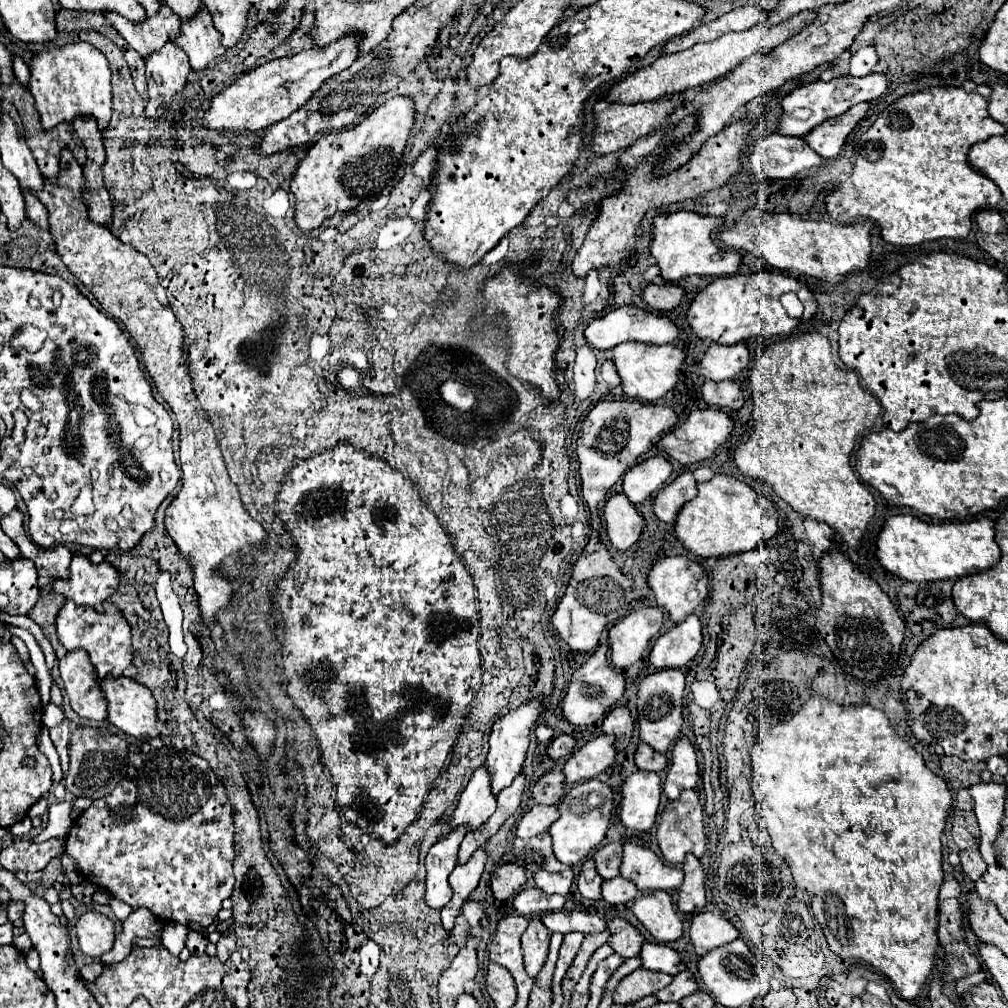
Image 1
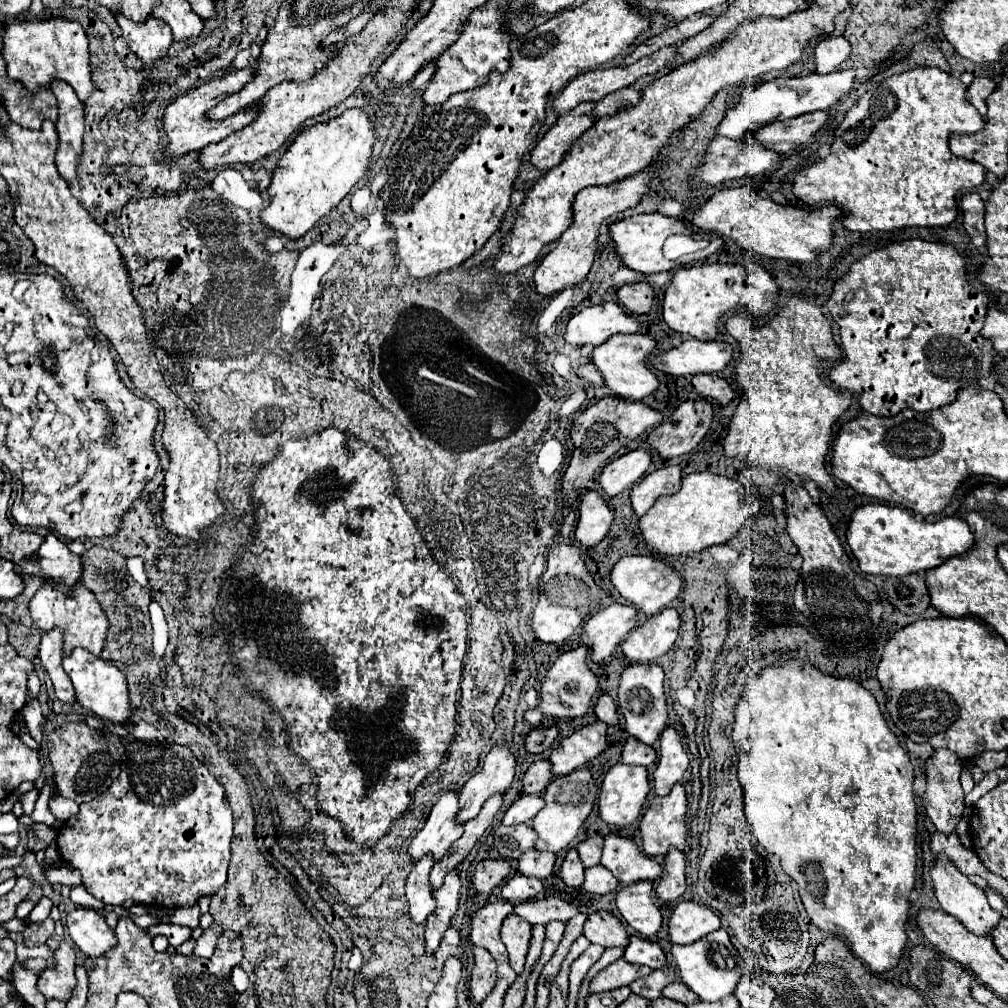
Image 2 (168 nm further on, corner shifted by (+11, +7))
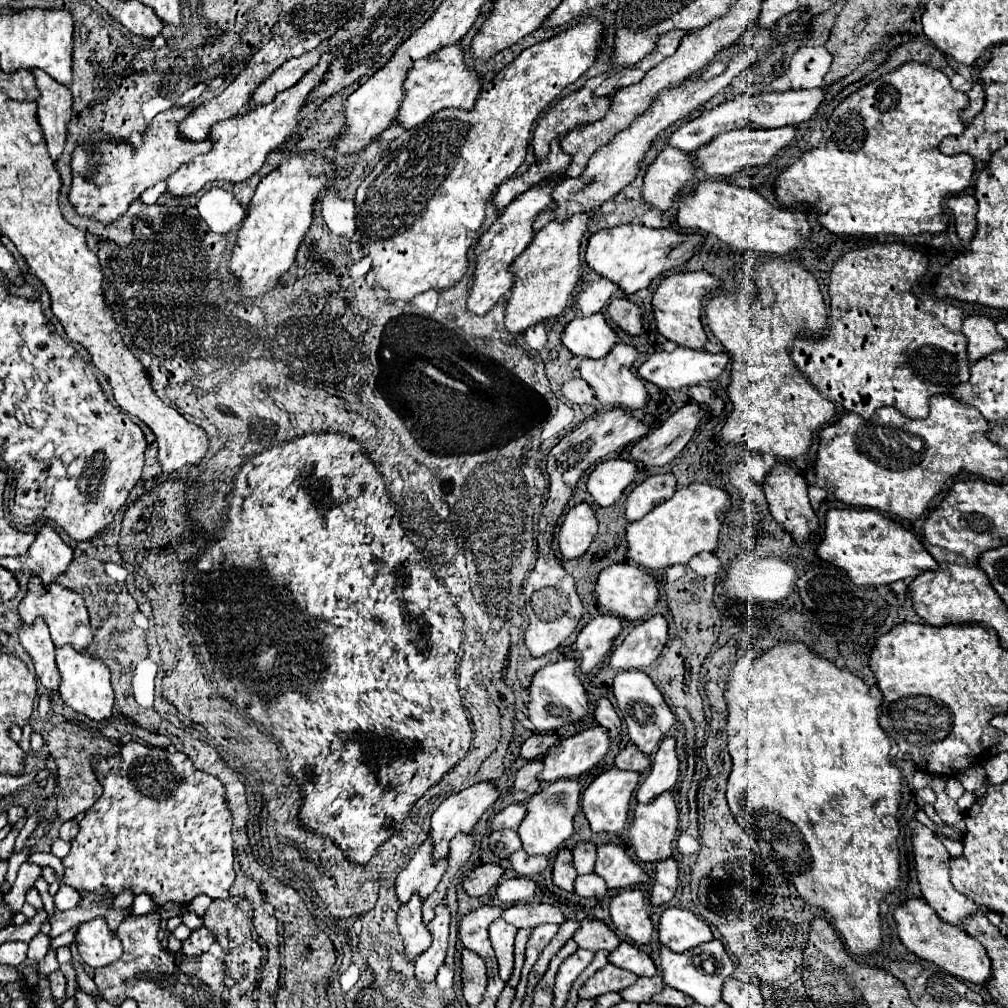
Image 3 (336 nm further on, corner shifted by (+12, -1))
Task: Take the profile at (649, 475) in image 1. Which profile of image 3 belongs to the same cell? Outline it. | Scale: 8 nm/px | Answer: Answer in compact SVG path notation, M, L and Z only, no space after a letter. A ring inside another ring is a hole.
M627 460L599 462L587 476L587 492L599 506L611 506L635 480L637 466Z

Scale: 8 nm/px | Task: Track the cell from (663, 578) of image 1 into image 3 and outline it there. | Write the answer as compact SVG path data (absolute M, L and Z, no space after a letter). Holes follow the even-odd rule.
M615 564L599 572L597 584L595 584L595 596L601 606L611 610L615 616L625 620L643 620L651 616L651 610L657 604L657 582L651 574L647 574L643 568L633 564Z

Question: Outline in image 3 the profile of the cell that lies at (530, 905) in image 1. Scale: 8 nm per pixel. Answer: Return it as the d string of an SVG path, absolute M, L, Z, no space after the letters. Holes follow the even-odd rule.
M509 878L497 886L497 898L503 904L523 904L533 898L535 882L531 878Z

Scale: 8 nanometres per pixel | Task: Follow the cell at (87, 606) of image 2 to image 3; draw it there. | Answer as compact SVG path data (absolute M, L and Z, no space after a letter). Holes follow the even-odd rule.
M37 576L29 578L29 590L19 604L19 616L25 624L31 624L31 620L35 620L35 616L43 616L47 626L49 626L53 644L57 648L69 644L81 652L81 650L87 650L87 646L93 642L93 634L91 634L91 626L89 626L89 614L87 614L83 598L77 592L67 590L59 584L43 586L43 582Z

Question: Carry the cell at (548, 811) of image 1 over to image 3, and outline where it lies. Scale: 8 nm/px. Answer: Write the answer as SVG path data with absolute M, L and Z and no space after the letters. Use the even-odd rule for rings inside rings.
M509 804L499 814L495 814L495 818L491 820L491 830L503 830L503 828L515 830L525 818L525 814L527 814L525 804Z

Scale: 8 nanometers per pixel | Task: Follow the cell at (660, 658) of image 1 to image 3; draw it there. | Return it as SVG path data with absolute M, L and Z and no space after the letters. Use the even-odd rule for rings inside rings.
M661 614L637 624L623 644L611 654L609 666L613 670L641 670L661 654L667 642L667 620Z

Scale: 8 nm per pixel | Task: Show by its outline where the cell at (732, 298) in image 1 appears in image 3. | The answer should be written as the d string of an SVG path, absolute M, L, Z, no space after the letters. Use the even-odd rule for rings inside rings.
M679 272L679 274L665 276L651 300L655 326L659 334L663 334L667 340L679 346L701 350L707 342L707 334L701 324L701 300L707 292L715 290L717 286L719 286L719 280L707 272L685 272L685 274Z

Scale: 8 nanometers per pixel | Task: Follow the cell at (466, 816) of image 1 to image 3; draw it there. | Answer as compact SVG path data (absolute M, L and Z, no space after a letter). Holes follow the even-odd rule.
M425 840L419 852L409 860L405 870L399 872L395 880L395 892L401 904L407 904L413 894L421 900L429 898L439 884L443 872L447 868L447 858L433 862L431 860L431 840Z

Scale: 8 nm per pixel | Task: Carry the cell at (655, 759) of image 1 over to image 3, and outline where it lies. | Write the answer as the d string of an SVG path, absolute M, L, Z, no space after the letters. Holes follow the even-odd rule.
M627 744L617 756L615 756L615 768L619 770L635 770L635 772L643 772L645 768L649 768L649 756L639 752L639 748L635 744Z

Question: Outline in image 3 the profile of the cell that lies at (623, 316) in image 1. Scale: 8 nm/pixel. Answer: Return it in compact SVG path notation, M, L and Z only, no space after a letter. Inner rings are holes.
M603 314L571 320L561 332L561 344L575 356L603 358L617 342L615 332Z

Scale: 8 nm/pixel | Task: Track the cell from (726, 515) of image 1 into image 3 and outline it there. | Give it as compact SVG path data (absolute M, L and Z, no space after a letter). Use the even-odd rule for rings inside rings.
M689 484L677 490L673 498L655 506L647 516L629 522L625 530L627 558L647 570L663 570L675 564L687 564L695 554L715 550L719 528L725 522L729 506L729 494L709 484Z

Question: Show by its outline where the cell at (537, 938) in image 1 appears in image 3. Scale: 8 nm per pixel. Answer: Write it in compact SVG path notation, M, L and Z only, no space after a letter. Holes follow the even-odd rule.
M495 920L491 922L489 928L489 940L493 944L495 950L495 958L499 964L499 978L503 982L507 982L511 978L511 970L513 970L513 940L515 940L517 928L507 924L505 920Z

